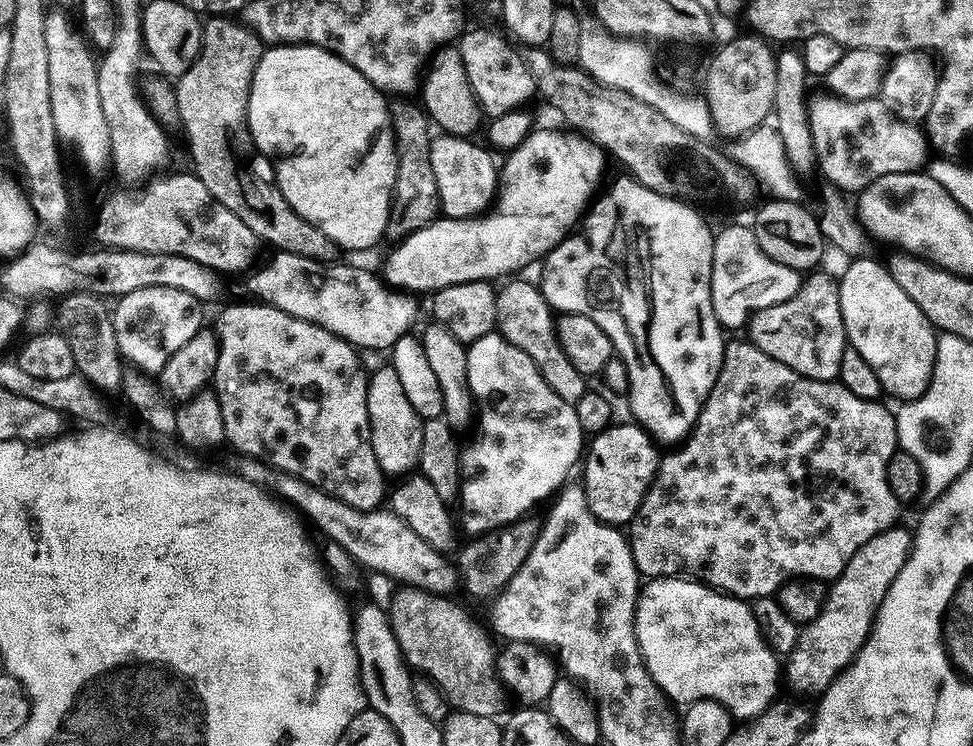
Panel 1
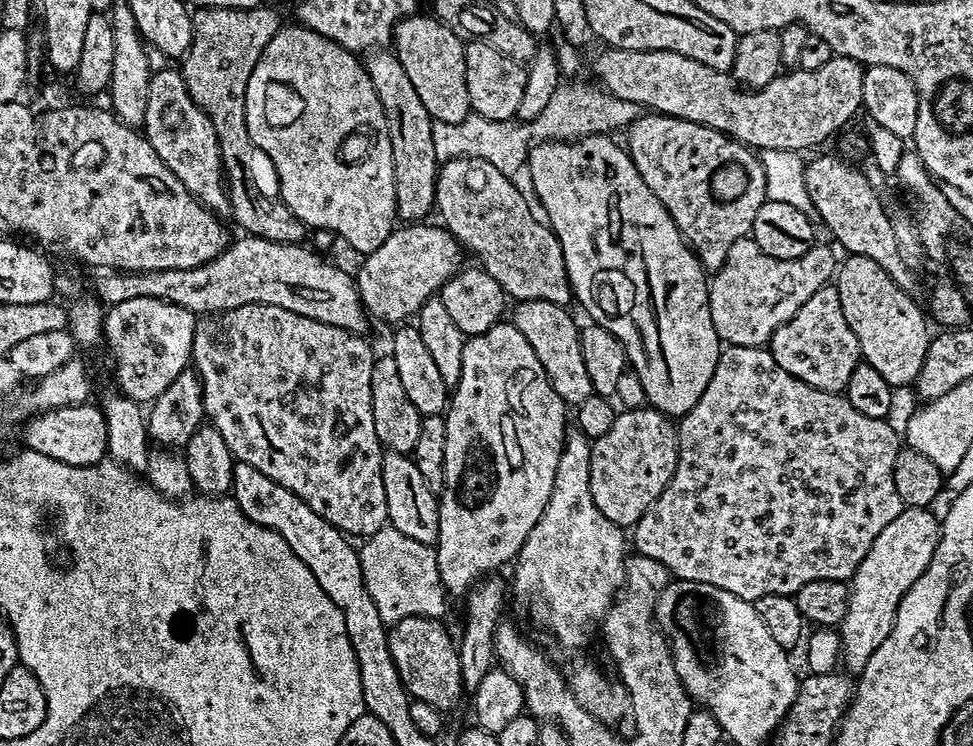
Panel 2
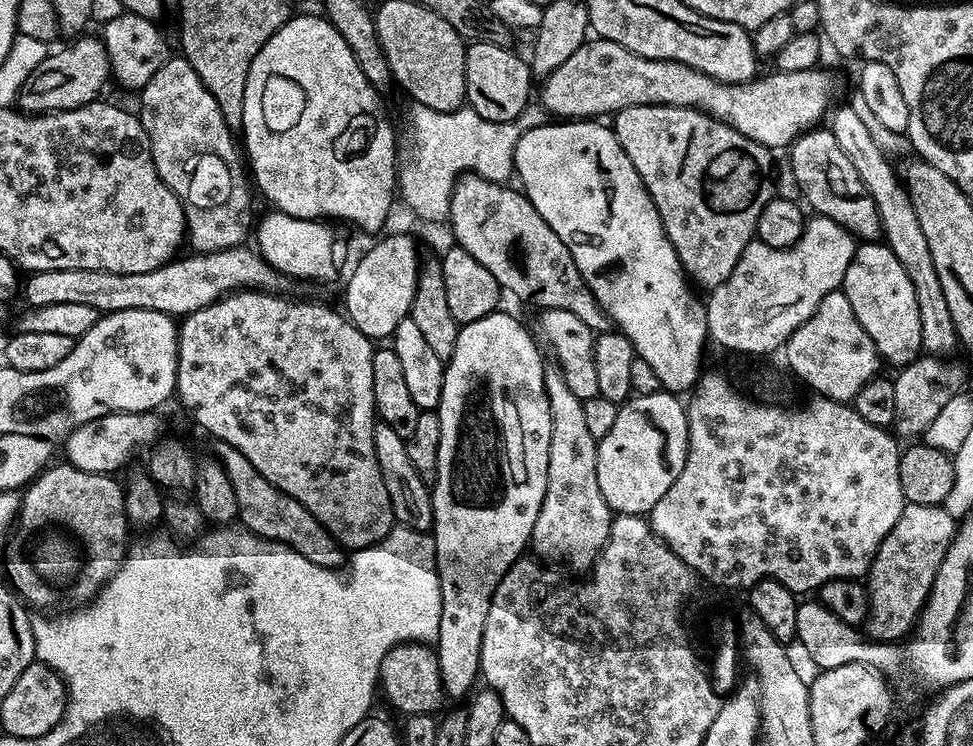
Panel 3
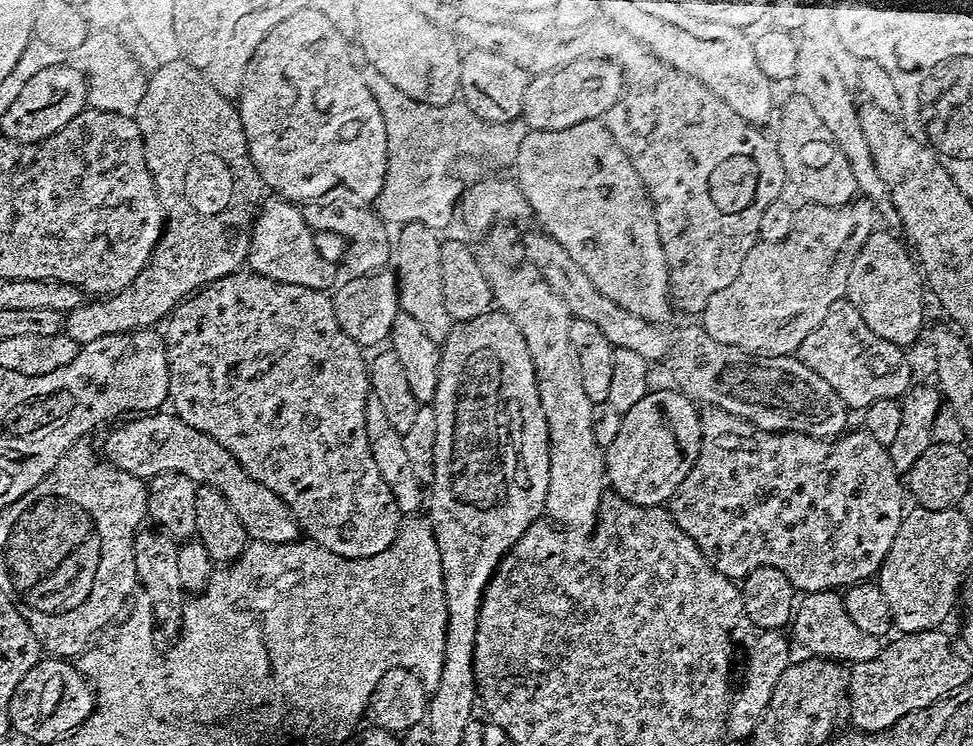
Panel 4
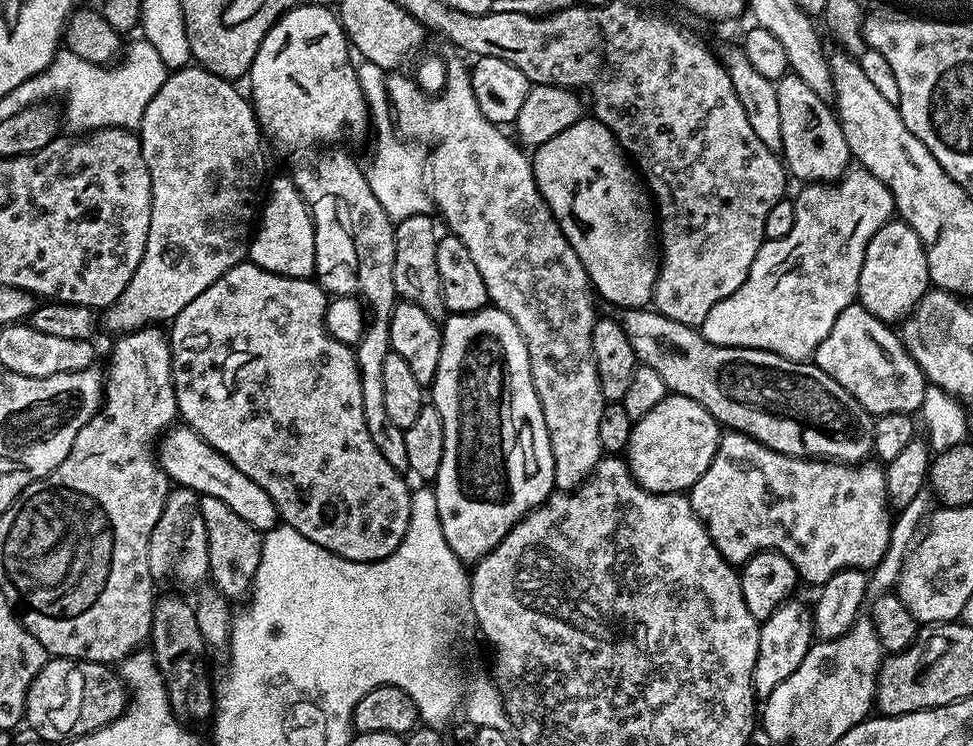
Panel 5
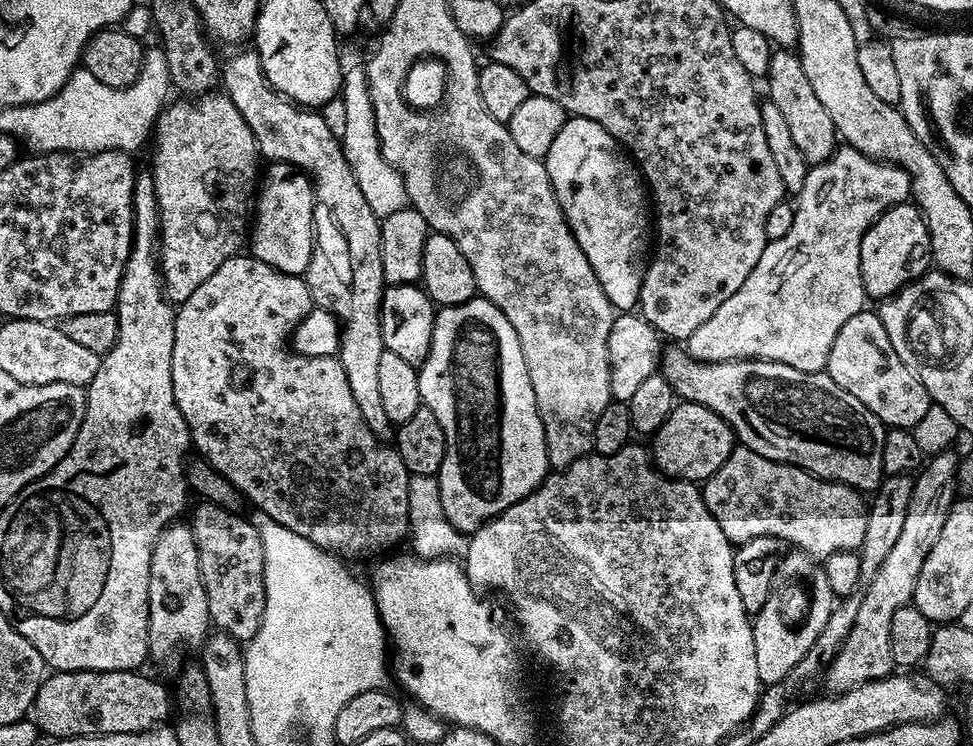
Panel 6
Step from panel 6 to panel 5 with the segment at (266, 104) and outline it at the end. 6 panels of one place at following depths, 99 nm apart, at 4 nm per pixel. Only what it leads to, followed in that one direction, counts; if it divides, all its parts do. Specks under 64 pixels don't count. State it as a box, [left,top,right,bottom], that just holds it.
[294,146,408,470]

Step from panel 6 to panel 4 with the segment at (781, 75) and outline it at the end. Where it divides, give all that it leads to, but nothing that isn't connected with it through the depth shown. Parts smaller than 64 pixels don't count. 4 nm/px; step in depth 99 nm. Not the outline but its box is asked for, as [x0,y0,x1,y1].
[776,94,860,206]

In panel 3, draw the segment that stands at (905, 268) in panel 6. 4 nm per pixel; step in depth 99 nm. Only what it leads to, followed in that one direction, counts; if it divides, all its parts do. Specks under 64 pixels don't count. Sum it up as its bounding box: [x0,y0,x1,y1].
[842,242,922,366]

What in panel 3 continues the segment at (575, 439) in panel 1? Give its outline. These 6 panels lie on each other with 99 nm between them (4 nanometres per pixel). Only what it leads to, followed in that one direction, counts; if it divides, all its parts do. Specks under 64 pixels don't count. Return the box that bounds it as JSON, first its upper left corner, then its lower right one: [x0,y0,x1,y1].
[430,310,552,702]

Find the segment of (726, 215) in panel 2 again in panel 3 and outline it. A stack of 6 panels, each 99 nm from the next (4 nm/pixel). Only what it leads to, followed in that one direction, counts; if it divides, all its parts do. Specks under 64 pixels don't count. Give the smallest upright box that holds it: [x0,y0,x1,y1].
[614,104,774,290]

